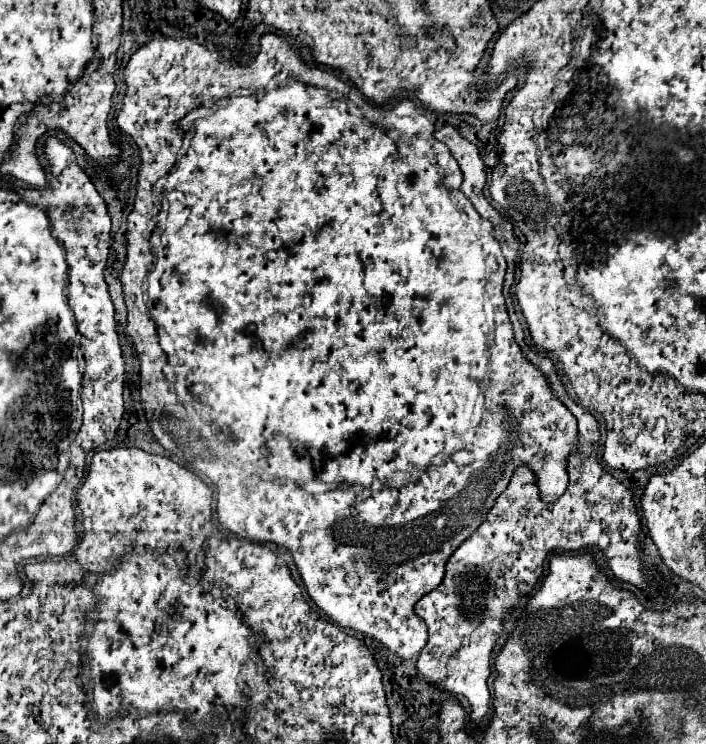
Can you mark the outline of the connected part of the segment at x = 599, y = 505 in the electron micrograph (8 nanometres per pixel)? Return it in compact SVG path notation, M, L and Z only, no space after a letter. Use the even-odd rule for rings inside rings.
M564 396L562 404L578 420L580 448L568 458L568 488L560 502L548 506L538 498L538 488L530 468L518 468L506 488L495 501L488 518L474 536L468 538L448 560L444 580L414 606L428 626L428 644L420 652L416 670L418 680L438 684L454 696L464 696L470 704L470 720L480 724L488 714L490 692L486 680L490 676L490 656L504 634L504 616L508 616L520 596L532 592L540 578L542 564L548 554L574 552L596 546L606 558L612 576L648 592L648 580L640 552L640 516L632 502L632 492L624 488L598 458L598 422L582 406ZM498 570L496 580L486 572Z

